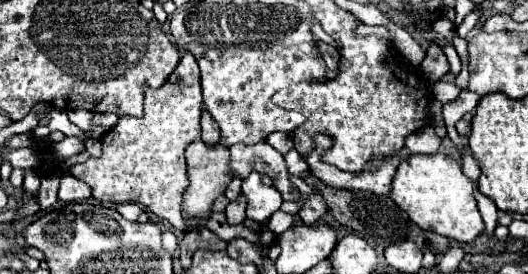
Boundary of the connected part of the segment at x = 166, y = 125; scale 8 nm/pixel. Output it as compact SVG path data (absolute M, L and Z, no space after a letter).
M186 52L162 88L144 90L144 116L122 116L118 124L100 138L102 156L90 156L66 172L86 182L92 188L92 198L98 202L142 204L150 214L168 220L174 228L190 230L196 222L186 222L180 214L182 194L188 186L184 150L194 140L200 140L200 114L200 72L194 56Z

